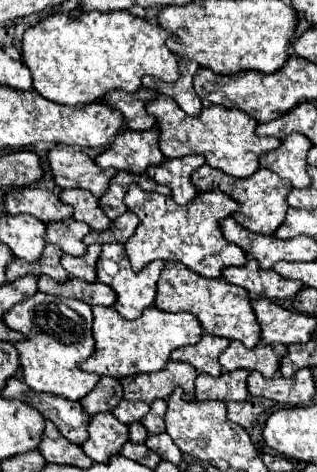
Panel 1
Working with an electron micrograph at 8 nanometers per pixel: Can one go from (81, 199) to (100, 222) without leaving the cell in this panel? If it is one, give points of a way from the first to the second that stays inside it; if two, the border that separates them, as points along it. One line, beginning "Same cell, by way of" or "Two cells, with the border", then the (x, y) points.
Same cell, by way of (91, 212), (99, 215)

